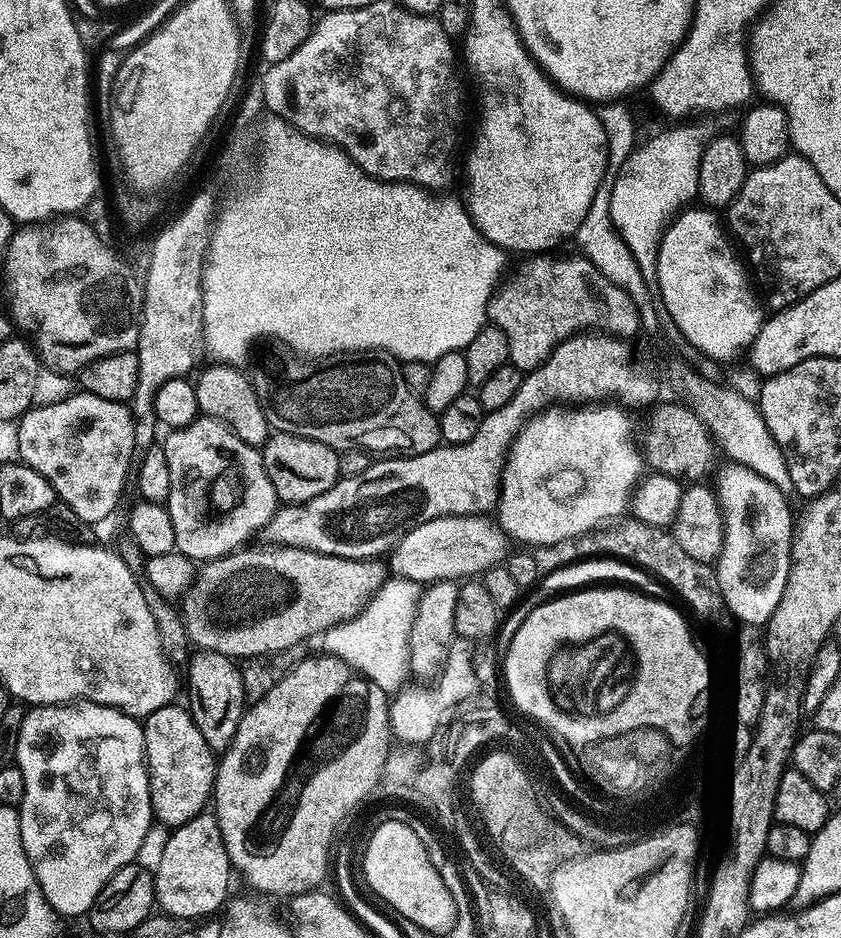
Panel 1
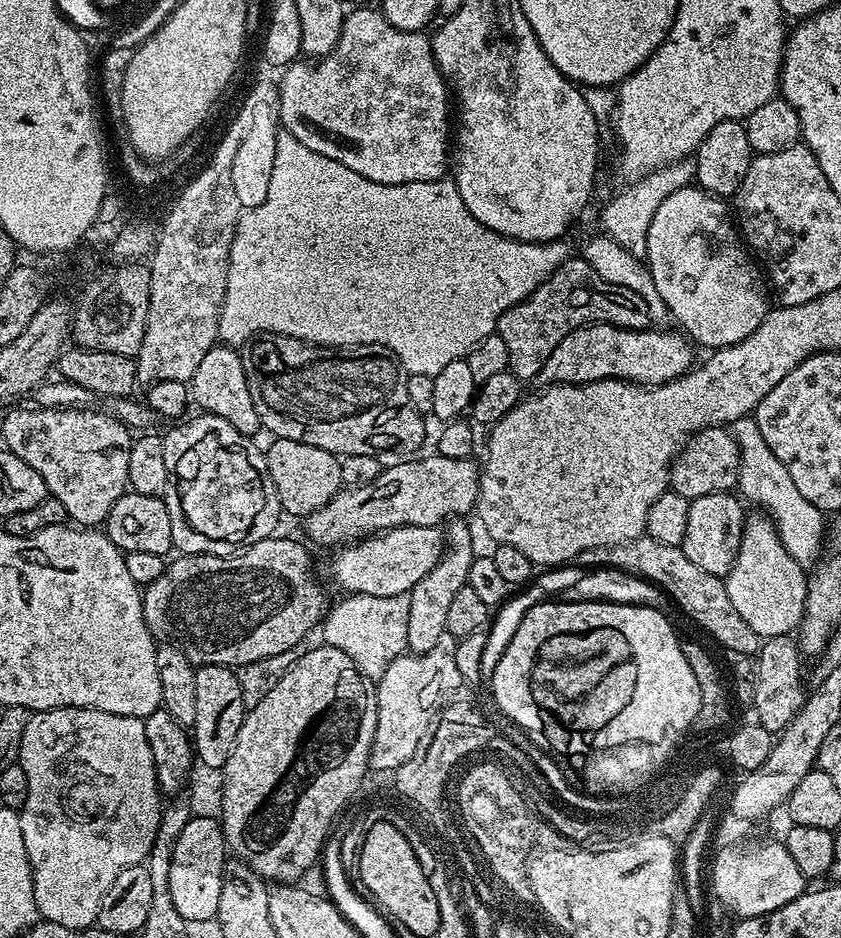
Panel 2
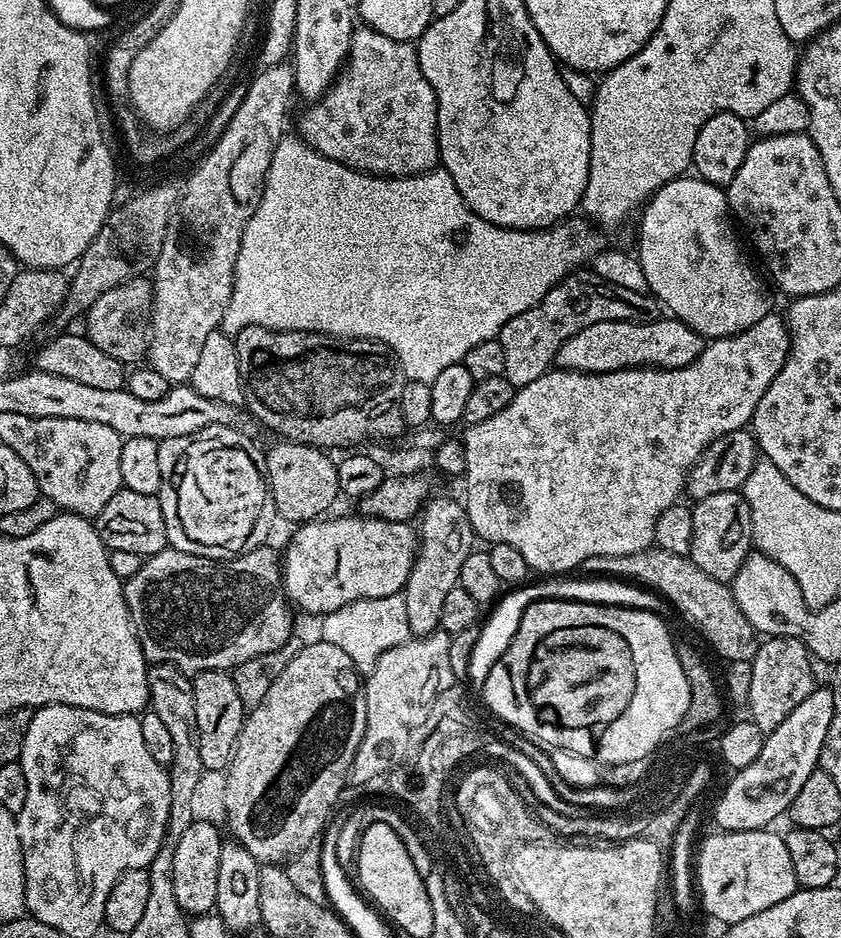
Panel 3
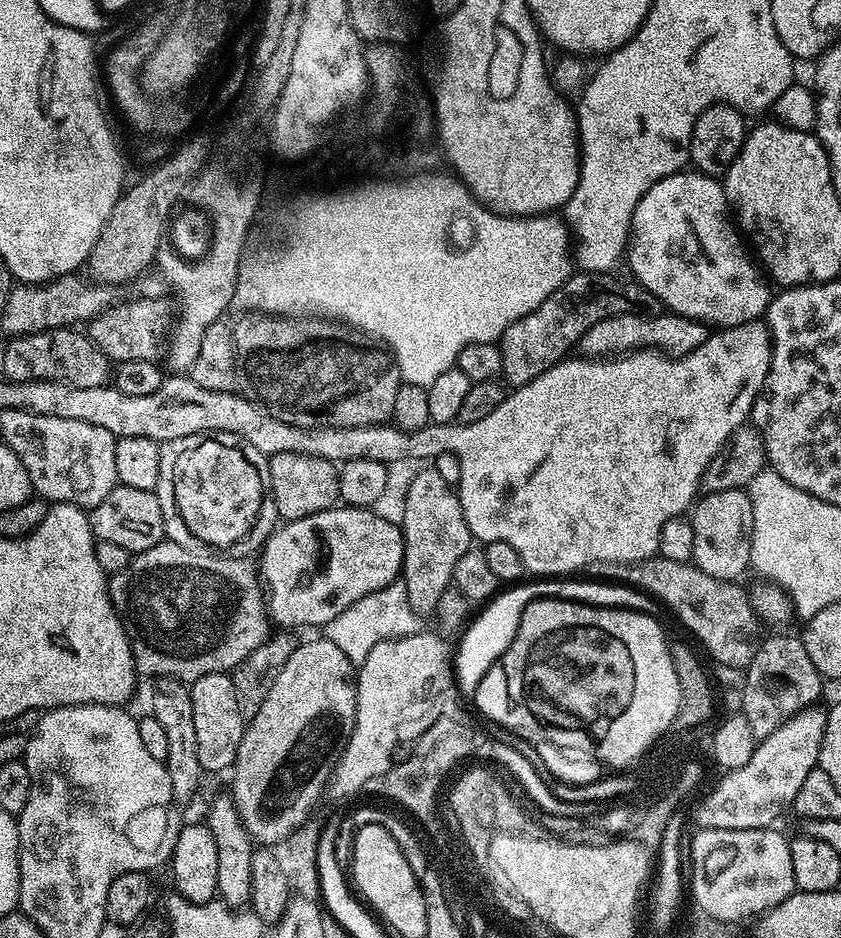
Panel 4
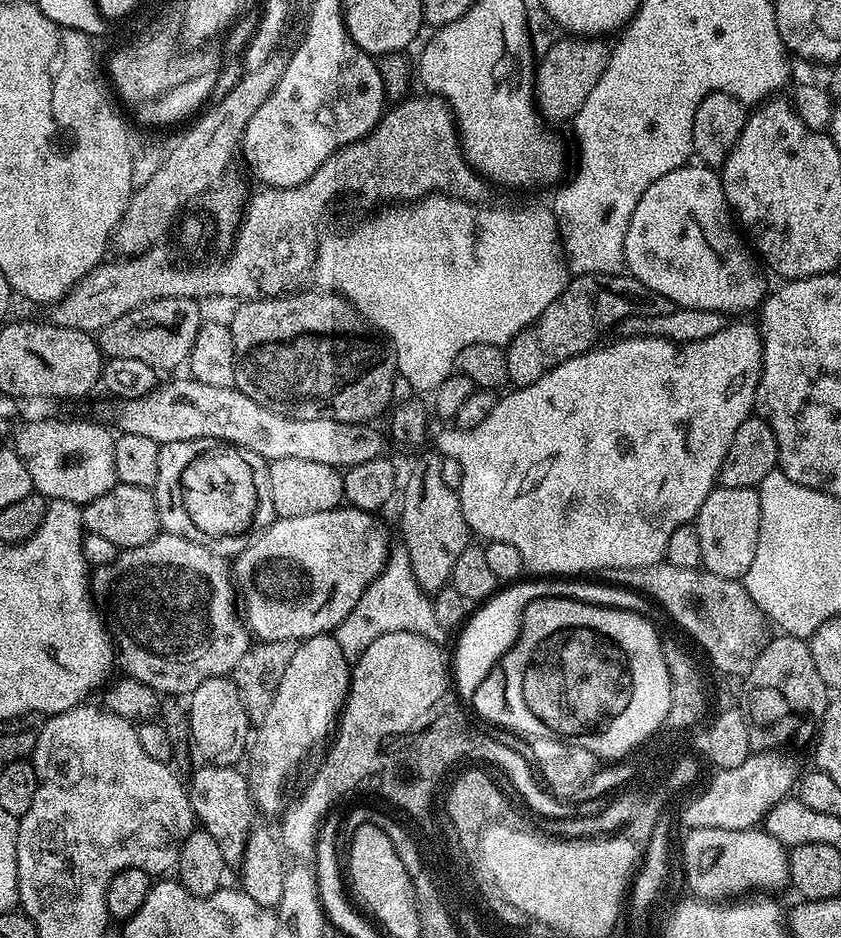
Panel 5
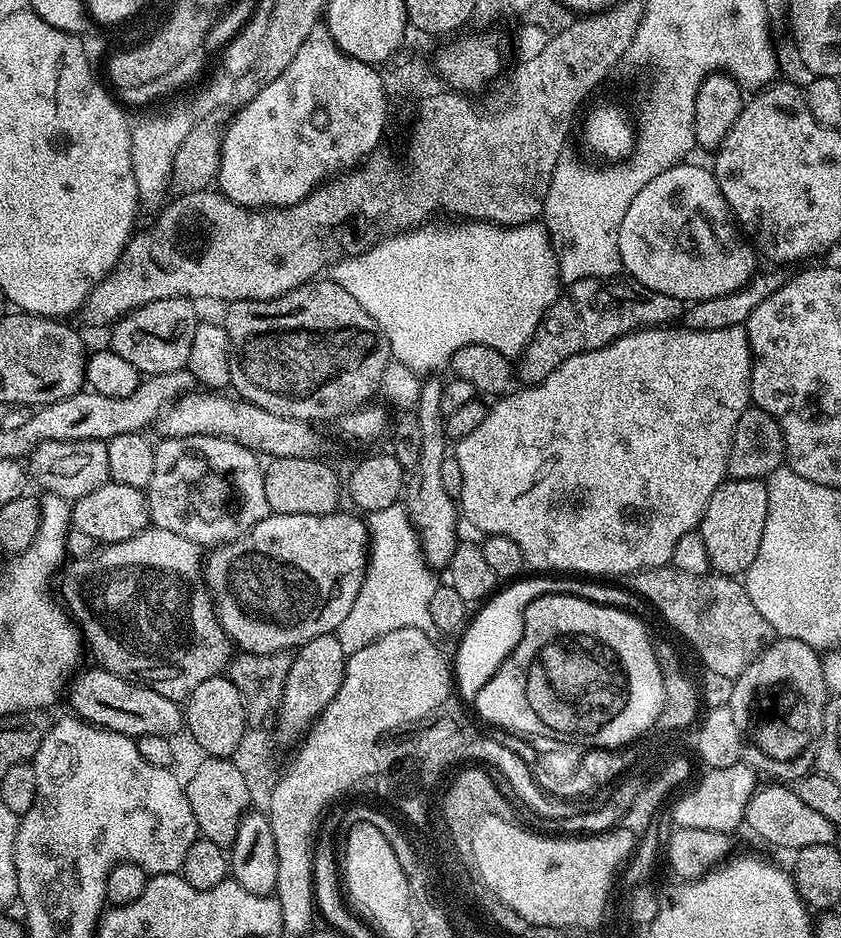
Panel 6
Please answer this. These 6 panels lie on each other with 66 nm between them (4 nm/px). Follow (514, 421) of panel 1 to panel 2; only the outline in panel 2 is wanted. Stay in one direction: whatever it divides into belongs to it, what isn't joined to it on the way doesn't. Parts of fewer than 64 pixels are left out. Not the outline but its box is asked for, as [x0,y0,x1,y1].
[303,324,697,546]

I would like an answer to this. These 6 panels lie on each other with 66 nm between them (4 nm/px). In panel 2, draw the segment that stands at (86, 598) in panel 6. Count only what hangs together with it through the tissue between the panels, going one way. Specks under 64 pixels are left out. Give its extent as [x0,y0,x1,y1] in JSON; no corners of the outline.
[142,534,330,666]

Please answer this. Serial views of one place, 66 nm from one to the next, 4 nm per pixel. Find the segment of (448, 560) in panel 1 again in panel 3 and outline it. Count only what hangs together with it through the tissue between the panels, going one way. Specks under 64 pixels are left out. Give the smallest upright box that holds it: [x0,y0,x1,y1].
[282,514,418,617]

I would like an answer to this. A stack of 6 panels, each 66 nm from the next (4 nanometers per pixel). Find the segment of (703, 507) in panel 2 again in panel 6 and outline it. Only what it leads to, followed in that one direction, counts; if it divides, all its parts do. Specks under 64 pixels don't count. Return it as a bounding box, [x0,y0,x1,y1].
[699,479,768,578]

